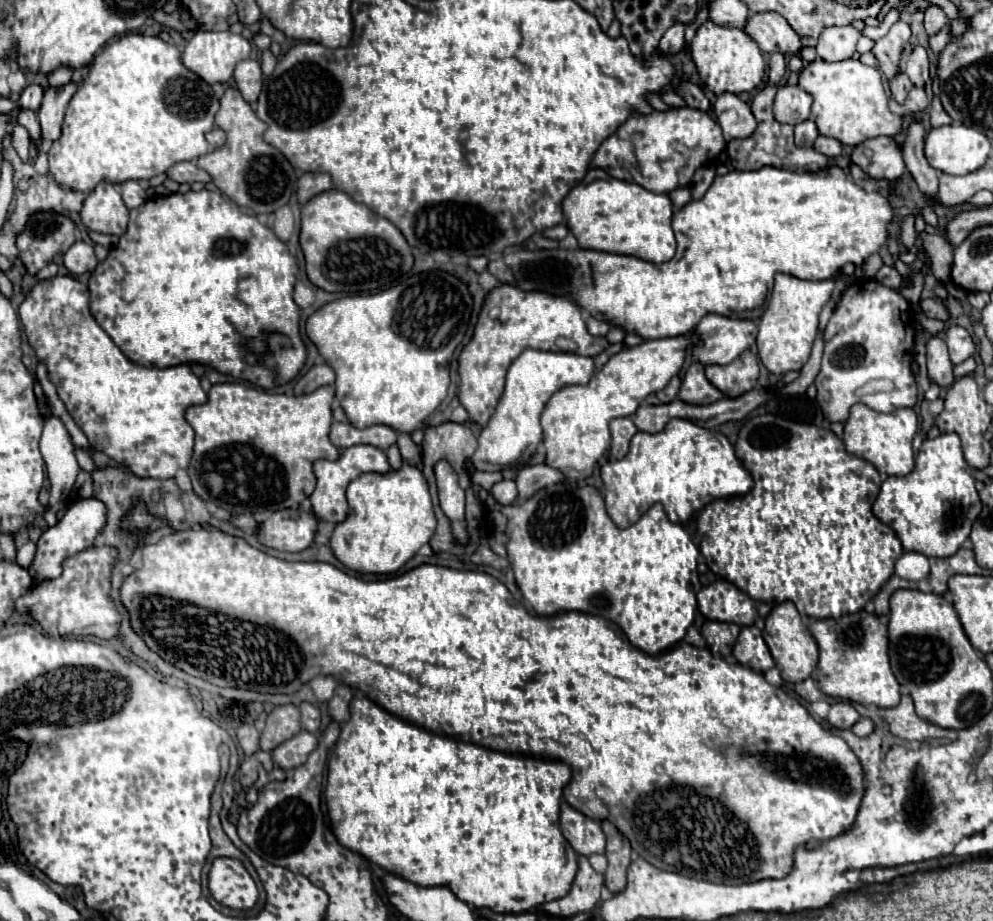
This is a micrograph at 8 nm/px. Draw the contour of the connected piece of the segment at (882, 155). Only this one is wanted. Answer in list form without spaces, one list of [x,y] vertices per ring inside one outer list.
[[[888,136],[864,140],[856,148],[860,148],[860,154],[868,154],[868,156],[860,156],[860,168],[872,180],[892,182],[900,178],[902,172],[906,170],[902,160],[902,150]]]

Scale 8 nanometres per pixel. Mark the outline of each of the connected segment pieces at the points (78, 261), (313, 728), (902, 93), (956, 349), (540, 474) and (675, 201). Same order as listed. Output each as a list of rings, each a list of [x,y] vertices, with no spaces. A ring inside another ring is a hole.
[[[82,240],[74,242],[68,252],[64,254],[64,266],[72,272],[72,274],[84,274],[84,272],[92,272],[98,264],[98,258],[94,254],[92,244],[86,244]]]
[[[302,702],[300,712],[302,712],[302,718],[300,718],[302,728],[312,732],[312,734],[318,732],[318,728],[320,728],[320,710],[310,702]]]
[[[902,72],[890,82],[892,96],[894,96],[894,100],[896,100],[898,104],[904,104],[904,100],[906,100],[910,88],[912,88],[912,82],[910,82],[910,78],[908,78],[906,74],[902,74]]]
[[[950,326],[948,328],[948,332],[946,332],[946,344],[948,344],[948,350],[950,350],[950,360],[954,364],[964,362],[976,350],[976,344],[974,344],[972,336],[962,326]]]
[[[534,464],[534,466],[524,466],[518,474],[518,494],[520,498],[528,498],[528,494],[534,494],[536,490],[562,482],[564,472],[558,468],[552,468],[548,464]]]
[[[676,188],[676,190],[672,190],[668,196],[670,196],[670,202],[672,202],[674,208],[682,208],[684,204],[688,204],[688,202],[692,200],[688,188]]]

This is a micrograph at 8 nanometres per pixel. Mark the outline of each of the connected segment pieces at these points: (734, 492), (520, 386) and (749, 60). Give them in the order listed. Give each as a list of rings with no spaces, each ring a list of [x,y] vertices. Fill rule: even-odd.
[[[672,418],[658,434],[636,432],[626,458],[610,460],[602,466],[602,480],[606,510],[618,528],[638,522],[656,502],[664,506],[672,522],[682,524],[708,502],[742,496],[754,484],[744,462],[722,432],[716,438],[710,430],[682,418]]]
[[[524,350],[510,366],[506,376],[506,390],[492,414],[486,430],[482,430],[478,438],[478,448],[474,452],[474,460],[492,462],[498,466],[510,466],[518,462],[524,450],[530,444],[542,440],[542,426],[540,414],[546,402],[564,386],[570,384],[588,384],[594,374],[594,360],[590,356],[580,356],[574,352],[544,352],[544,350]],[[524,352],[538,352],[538,354],[524,354]]]
[[[708,20],[698,28],[694,40],[690,42],[690,54],[698,68],[700,80],[716,96],[724,92],[732,92],[732,94],[752,92],[762,84],[764,70],[766,70],[764,58],[756,42],[752,42],[752,38],[748,38],[740,28],[718,26]]]

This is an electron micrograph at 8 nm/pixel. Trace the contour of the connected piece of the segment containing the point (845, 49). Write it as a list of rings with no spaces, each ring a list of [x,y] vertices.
[[[830,26],[818,36],[816,52],[826,62],[840,62],[854,54],[856,42],[862,36],[854,26]]]

